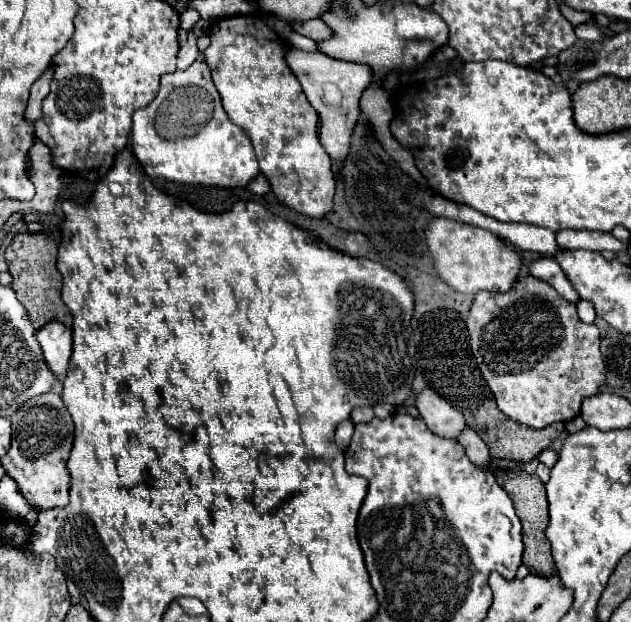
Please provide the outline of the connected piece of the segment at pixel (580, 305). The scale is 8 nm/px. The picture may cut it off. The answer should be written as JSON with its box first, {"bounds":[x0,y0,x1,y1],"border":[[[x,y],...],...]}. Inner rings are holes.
{"bounds":[577,300,595,324],"border":[[[579,300],[579,302],[577,302],[577,312],[579,312],[579,318],[585,320],[587,324],[593,324],[593,322],[595,322],[595,308],[593,308],[591,302]]]}

